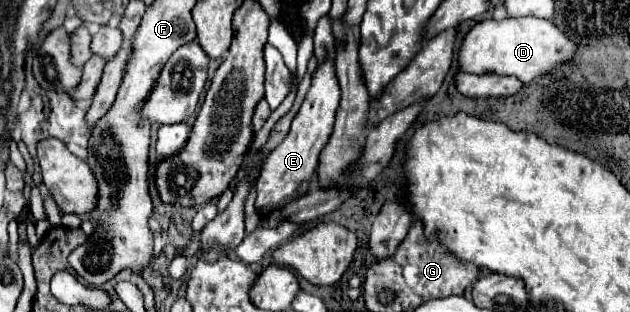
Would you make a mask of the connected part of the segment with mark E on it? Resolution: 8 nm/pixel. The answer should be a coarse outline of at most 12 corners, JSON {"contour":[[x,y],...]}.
{"contour":[[325,58],[289,134],[263,162],[257,210],[313,176],[331,136],[339,82]]}

